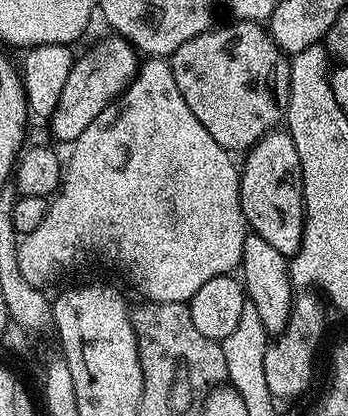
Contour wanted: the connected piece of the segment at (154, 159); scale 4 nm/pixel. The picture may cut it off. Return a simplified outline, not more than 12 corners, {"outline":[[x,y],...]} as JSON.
{"outline":[[167,58],[70,143],[17,264],[107,258],[148,302],[234,275],[232,151]]}

